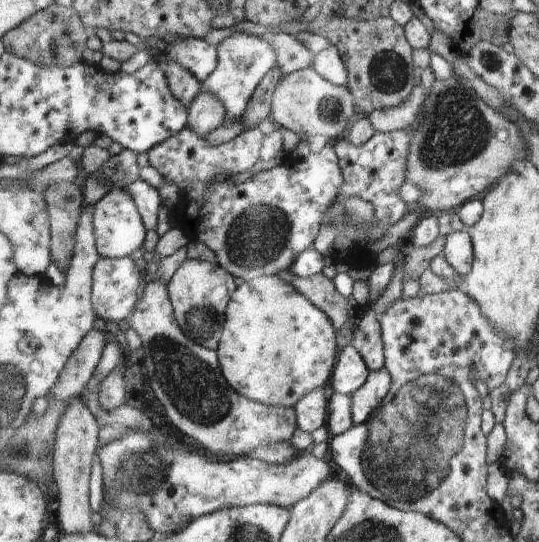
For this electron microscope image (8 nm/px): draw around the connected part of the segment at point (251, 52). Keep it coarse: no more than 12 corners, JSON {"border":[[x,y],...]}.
{"border":[[233,32],[202,83],[237,124],[277,66],[269,41]]}

